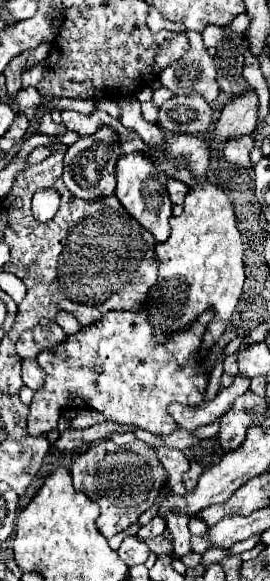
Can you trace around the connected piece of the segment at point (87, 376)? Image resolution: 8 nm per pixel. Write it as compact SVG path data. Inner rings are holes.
M142 304L134 312L106 312L98 322L90 326L82 326L78 334L66 336L58 348L50 348L50 352L38 354L38 364L46 372L44 386L34 394L30 402L28 412L28 432L32 436L46 434L48 430L56 428L58 418L68 410L98 410L108 420L118 424L130 424L144 428L158 436L168 436L178 430L178 424L174 424L174 418L168 414L168 406L172 402L178 404L202 404L204 392L208 386L208 372L204 368L206 358L202 358L202 334L212 320L214 310L202 312L198 320L194 320L188 328L178 332L168 332L166 342L160 344L154 334L154 326L148 320L146 306Z

